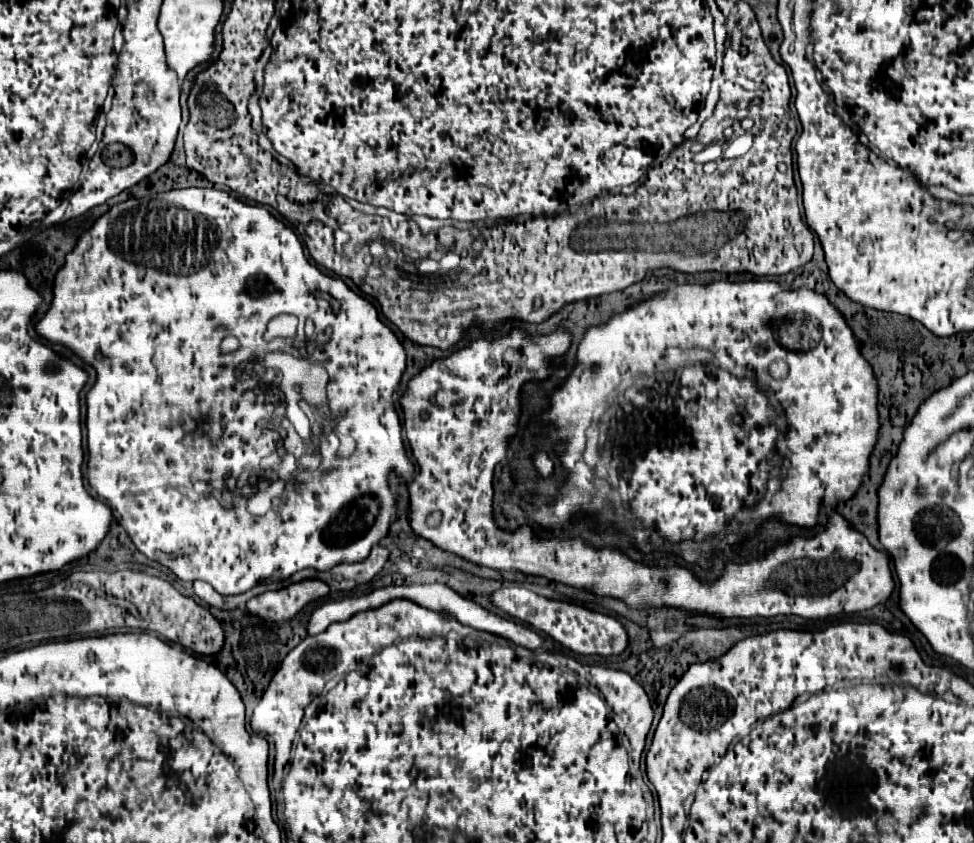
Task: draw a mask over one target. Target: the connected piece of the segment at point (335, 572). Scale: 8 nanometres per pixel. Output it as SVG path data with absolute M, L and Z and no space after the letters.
M374 546L372 552L368 554L366 560L362 562L352 562L352 564L338 564L326 572L320 572L320 570L312 570L312 568L306 568L306 570L300 570L300 572L294 572L292 578L288 580L288 584L294 584L294 582L300 582L304 578L320 578L324 582L330 584L330 588L336 588L336 590L350 590L358 584L364 584L368 580L372 580L384 566L384 562L388 560L388 550L382 548L382 546Z

